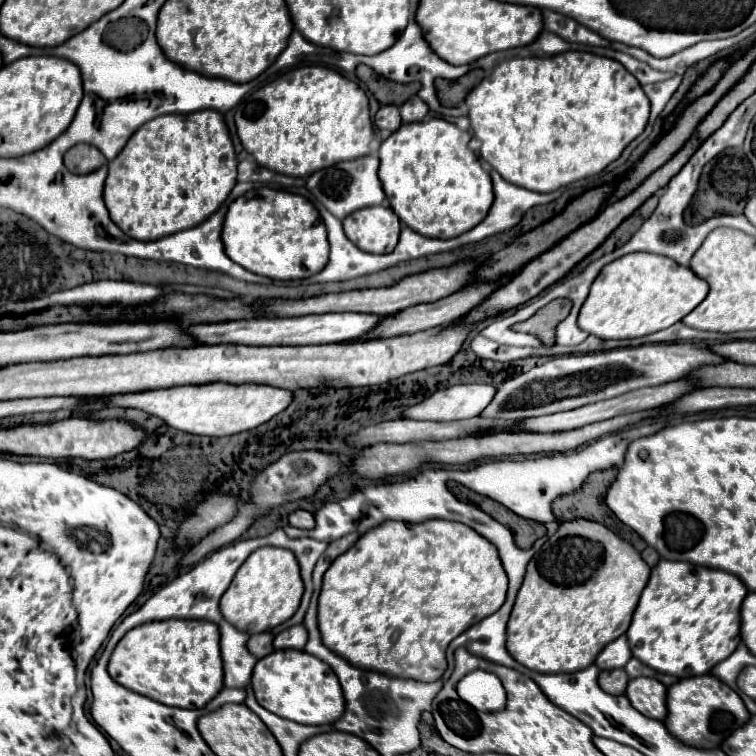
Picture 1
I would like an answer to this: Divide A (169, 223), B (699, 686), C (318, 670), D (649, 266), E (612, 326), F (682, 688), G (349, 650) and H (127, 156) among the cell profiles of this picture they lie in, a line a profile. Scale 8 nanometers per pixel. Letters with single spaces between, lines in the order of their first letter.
A H
B F
C
D E
G

